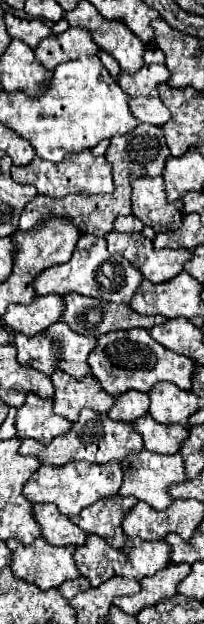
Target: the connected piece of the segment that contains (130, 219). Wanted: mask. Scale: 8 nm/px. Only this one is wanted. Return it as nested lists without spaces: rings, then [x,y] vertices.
[[[121,216],[121,218],[115,218],[115,224],[113,224],[113,228],[117,230],[117,232],[141,232],[141,228],[143,228],[143,224],[135,218],[135,216]]]

